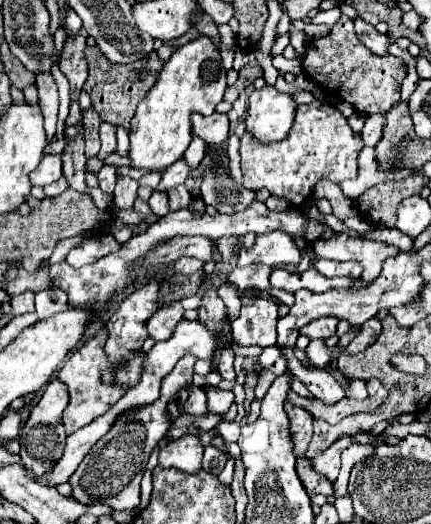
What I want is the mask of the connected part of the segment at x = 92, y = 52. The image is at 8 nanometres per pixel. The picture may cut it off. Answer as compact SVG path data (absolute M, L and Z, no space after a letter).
M85 46L83 54L85 54L87 66L89 66L89 76L87 76L87 82L83 88L91 94L93 108L97 110L97 114L101 116L103 122L109 122L113 126L121 124L121 126L129 128L129 118L133 118L137 104L155 86L157 76L161 74L165 62L157 56L157 52L151 52L149 56L139 58L129 64L115 64L115 62L109 62L109 58L105 58L105 54L101 54L99 46Z

